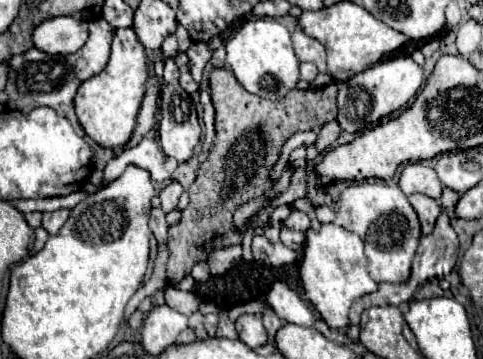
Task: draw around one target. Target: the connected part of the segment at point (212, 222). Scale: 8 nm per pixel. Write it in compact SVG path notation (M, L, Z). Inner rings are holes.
M215 68L209 82L211 82L211 100L213 100L213 106L215 106L215 112L217 112L217 118L215 118L215 130L217 130L215 148L211 150L209 158L201 164L197 180L189 188L189 206L183 210L179 224L169 228L167 280L173 286L179 280L183 280L183 276L191 274L191 268L197 262L205 262L211 256L213 250L239 246L243 242L243 234L251 226L251 220L245 226L237 228L233 224L233 214L245 202L267 194L277 184L277 180L271 180L269 174L271 174L271 168L275 166L275 162L279 160L281 148L287 142L287 138L295 132L301 132L301 130L319 130L321 126L335 120L335 116L337 116L337 104L335 104L337 84L329 84L329 86L307 90L307 92L305 90L293 90L287 98L283 98L279 102L271 102L271 100L263 100L259 96L251 96L235 80L233 72L223 70L223 68Z

